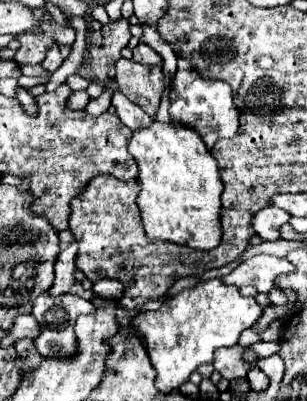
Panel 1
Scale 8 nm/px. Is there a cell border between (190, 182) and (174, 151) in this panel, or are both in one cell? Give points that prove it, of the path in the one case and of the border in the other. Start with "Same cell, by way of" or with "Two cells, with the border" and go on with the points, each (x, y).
Same cell, by way of (181, 164)

